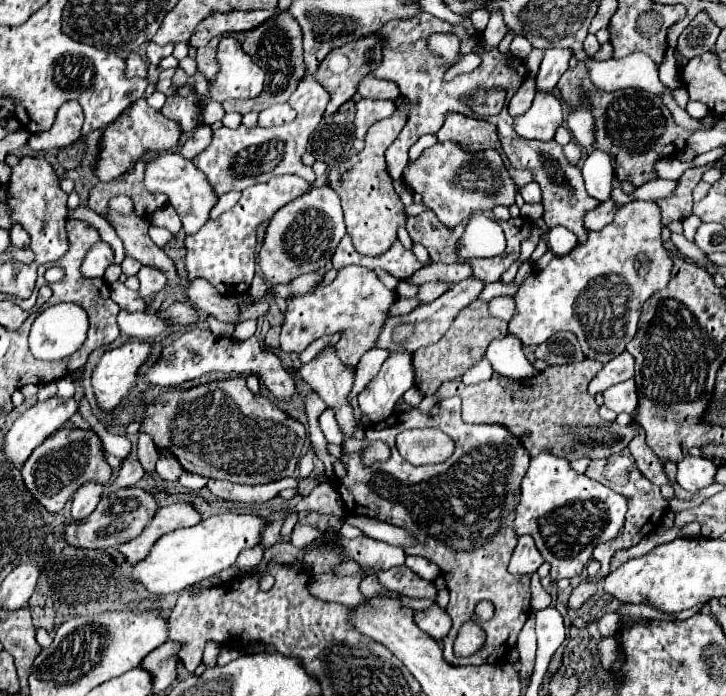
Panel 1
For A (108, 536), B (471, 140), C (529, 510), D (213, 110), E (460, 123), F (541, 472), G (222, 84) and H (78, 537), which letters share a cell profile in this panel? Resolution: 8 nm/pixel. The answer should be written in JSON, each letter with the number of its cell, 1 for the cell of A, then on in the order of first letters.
{"A":1,"B":2,"C":3,"D":4,"E":2,"F":3,"G":5,"H":1}

